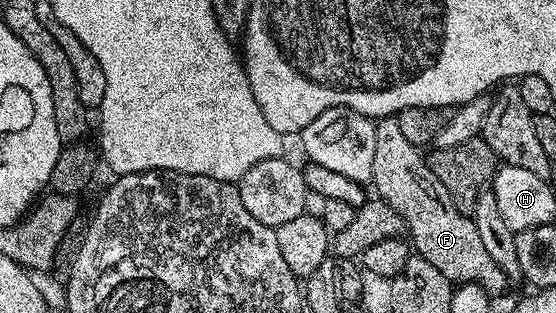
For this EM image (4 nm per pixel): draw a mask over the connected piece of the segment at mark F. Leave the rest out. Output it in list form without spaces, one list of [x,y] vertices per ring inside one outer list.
[[[395,117],[377,118],[375,125],[371,186],[376,187],[375,194],[379,198],[385,199],[404,218],[406,235],[415,254],[430,261],[430,265],[434,265],[434,269],[438,269],[438,273],[454,285],[477,283],[489,293],[509,286],[508,276],[498,269],[498,265],[494,265],[494,257],[486,253],[486,245],[482,245],[482,240],[478,238],[472,216],[461,213],[454,201],[450,201],[450,193],[440,187],[438,177],[434,177],[421,148],[406,141]]]

